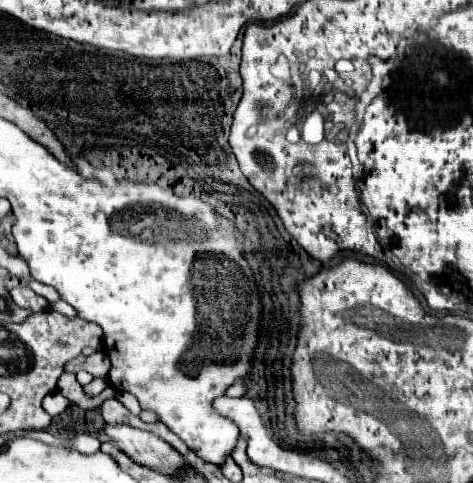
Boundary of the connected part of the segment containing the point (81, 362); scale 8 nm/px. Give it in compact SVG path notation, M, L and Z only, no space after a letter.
M96 351L96 353L90 355L90 357L78 355L78 357L70 359L64 369L66 369L66 371L72 371L72 373L78 373L80 369L84 369L84 371L92 373L94 377L106 379L106 375L108 375L108 371L110 371L110 359L108 359L104 353Z

